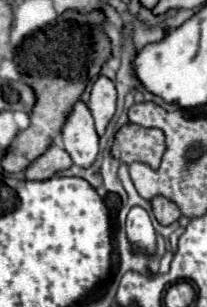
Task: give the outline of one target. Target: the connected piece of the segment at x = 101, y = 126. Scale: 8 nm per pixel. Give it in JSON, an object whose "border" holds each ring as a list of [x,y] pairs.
{"border":[[[98,77],[98,81],[94,83],[90,95],[90,111],[96,121],[96,131],[102,137],[116,111],[116,89],[110,79]]]}

